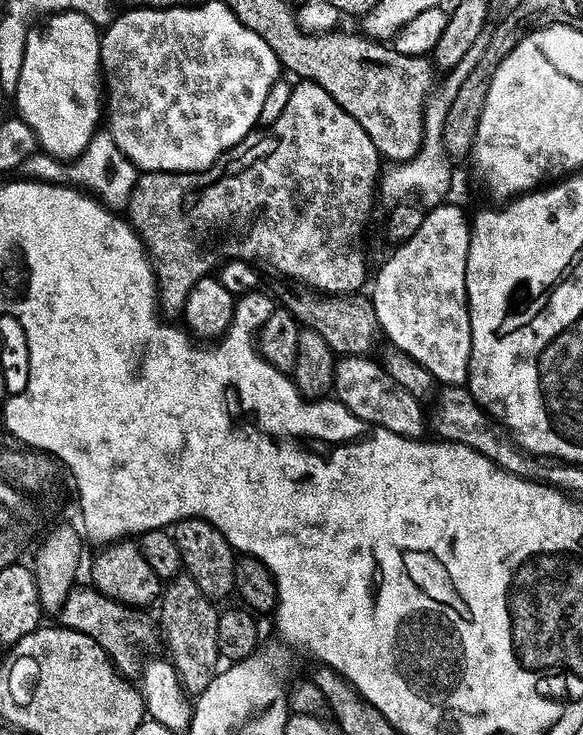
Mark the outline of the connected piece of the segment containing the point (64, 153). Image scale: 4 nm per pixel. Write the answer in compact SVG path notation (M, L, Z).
M77 11L49 15L28 33L24 65L14 93L16 112L26 126L32 128L39 147L56 160L79 160L80 155L92 147L92 139L101 127L100 114L102 118L106 108L102 91L101 37L101 29L93 20Z

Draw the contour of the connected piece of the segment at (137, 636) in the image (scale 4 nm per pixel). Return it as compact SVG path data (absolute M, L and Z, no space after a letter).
M77 586L67 593L64 605L60 608L59 623L63 627L74 630L78 634L86 634L94 638L108 651L108 655L113 661L128 660L135 652L140 652L143 648L148 648L158 637L158 628L155 623L144 617L144 614L137 614L133 609L117 604L116 601L96 591L91 586Z

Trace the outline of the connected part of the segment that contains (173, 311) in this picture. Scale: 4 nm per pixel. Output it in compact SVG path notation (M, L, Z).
M300 82L293 87L290 106L286 106L286 111L282 114L282 118L278 118L278 122L267 125L263 130L257 131L247 140L242 141L240 145L234 146L205 172L143 173L136 181L136 189L126 209L126 219L132 225L132 229L140 235L148 250L152 267L156 273L161 313L165 317L179 317L183 313L194 286L198 286L202 278L213 275L218 266L233 260L242 260L245 264L253 266L269 264L278 275L285 276L288 280L296 280L292 282L307 286L313 292L323 293L326 297L363 293L370 280L368 256L364 253L364 235L368 232L368 223L372 220L372 207L376 204L376 183L380 180L380 163L382 163L382 157L374 146L374 142L370 142L370 134L366 134L366 130L362 130L362 126L354 118L350 118L350 114L346 114L346 110L342 110L342 106L338 106L338 102L334 102L334 98L330 98L330 94L322 90L322 86Z

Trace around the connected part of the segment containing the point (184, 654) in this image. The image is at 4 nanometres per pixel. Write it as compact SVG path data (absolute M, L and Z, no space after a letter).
M168 582L163 585L160 607L160 630L168 635L170 662L178 673L185 691L194 698L210 688L218 675L222 657L218 646L218 623L221 611L191 582Z

